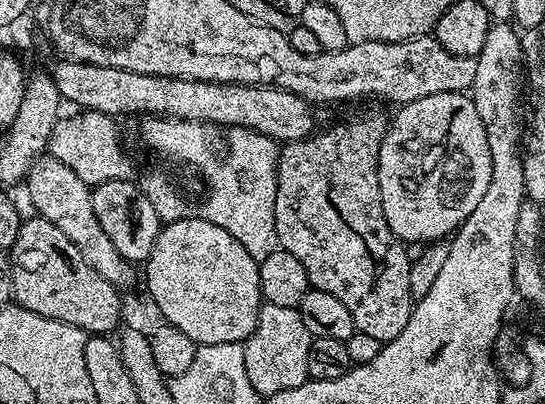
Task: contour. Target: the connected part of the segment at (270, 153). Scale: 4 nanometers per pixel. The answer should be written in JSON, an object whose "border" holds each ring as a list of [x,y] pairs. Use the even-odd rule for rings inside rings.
{"border":[[[151,116],[144,122],[147,123],[143,126],[143,138],[149,145],[156,146],[165,157],[188,162],[203,173],[207,195],[203,198],[202,218],[217,224],[217,228],[225,228],[225,232],[229,232],[229,236],[233,236],[233,240],[237,240],[257,263],[280,249],[275,223],[275,169],[280,147],[274,138],[237,126],[228,133],[231,135],[227,138],[227,150],[218,150],[213,139],[195,135],[196,123],[166,116]]]}

